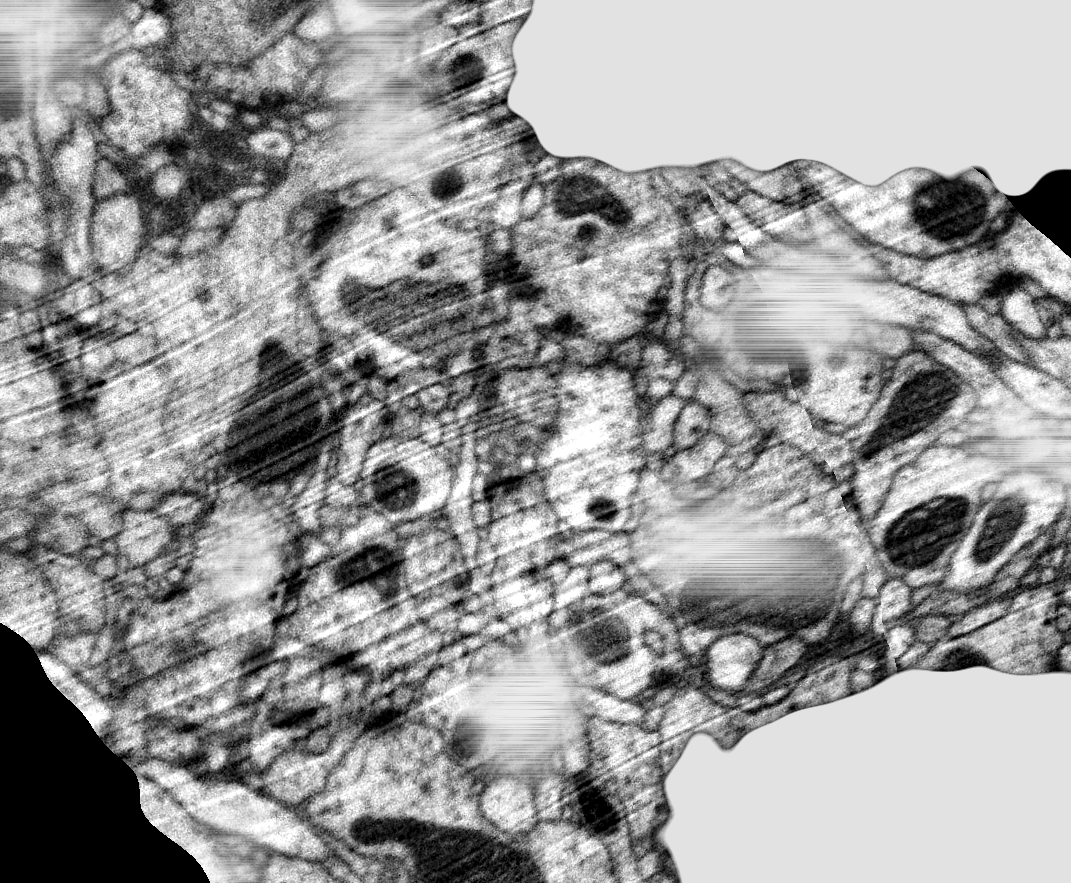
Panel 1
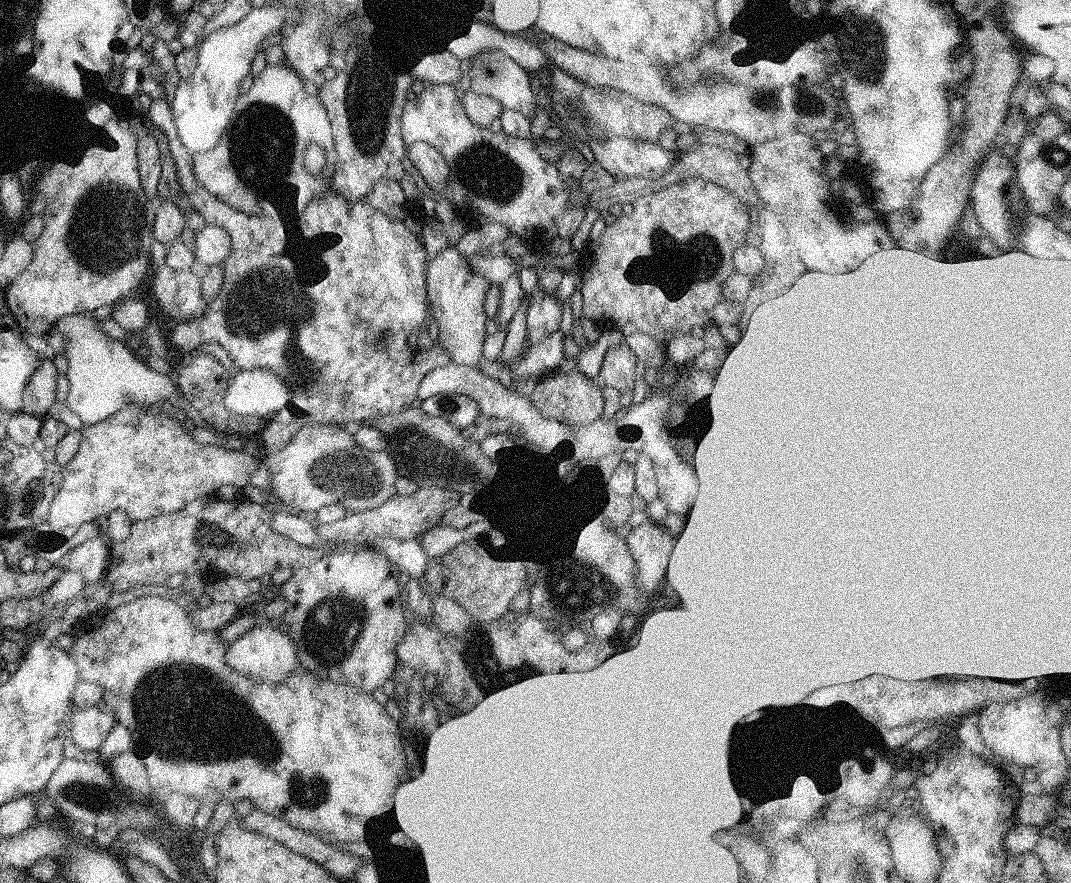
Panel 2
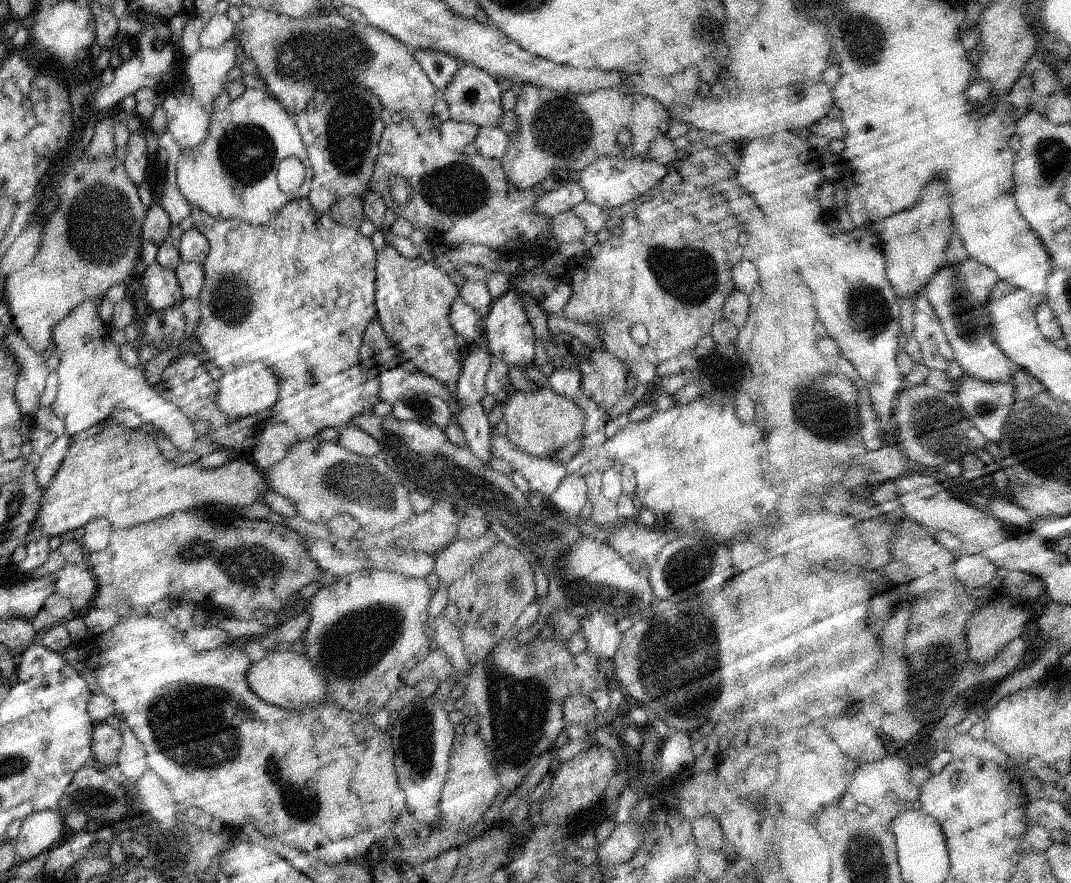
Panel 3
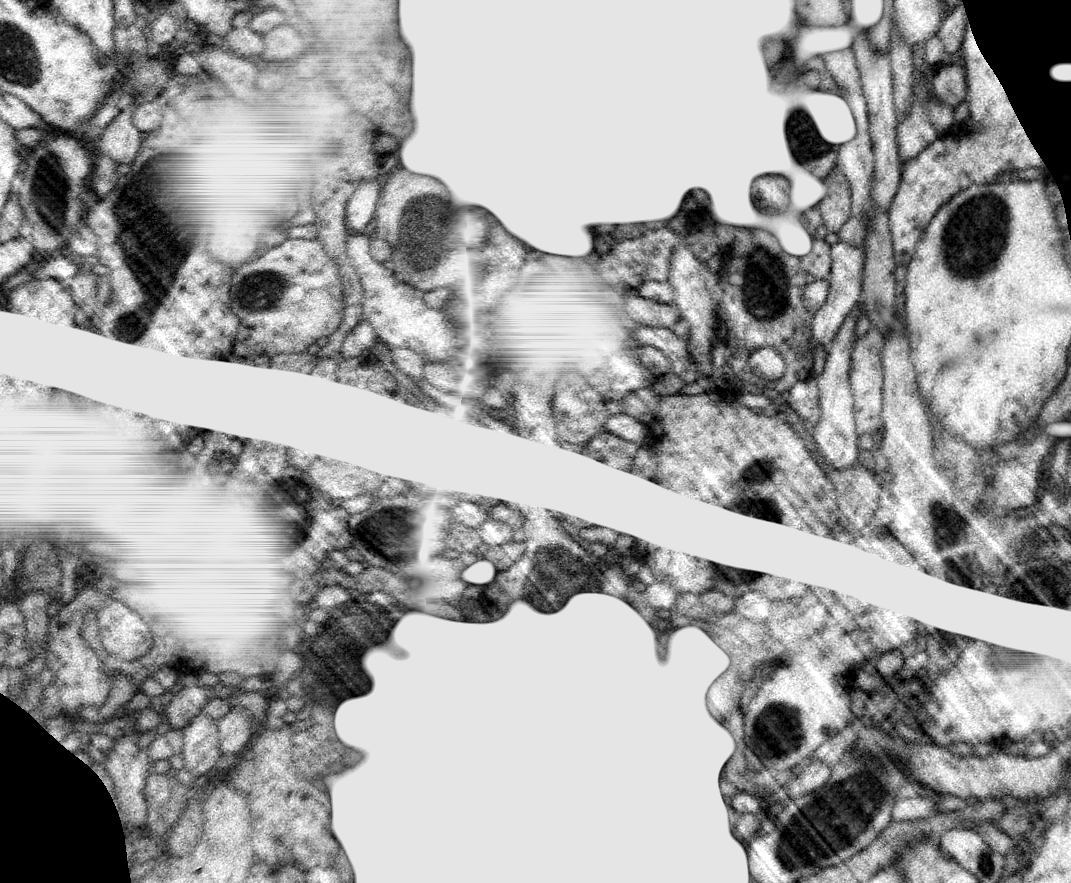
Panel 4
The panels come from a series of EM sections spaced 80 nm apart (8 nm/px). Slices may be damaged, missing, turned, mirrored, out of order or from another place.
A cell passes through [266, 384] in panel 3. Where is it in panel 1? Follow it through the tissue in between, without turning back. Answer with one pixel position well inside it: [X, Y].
[732, 658]

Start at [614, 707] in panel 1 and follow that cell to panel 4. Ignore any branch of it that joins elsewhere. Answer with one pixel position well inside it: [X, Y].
[360, 206]

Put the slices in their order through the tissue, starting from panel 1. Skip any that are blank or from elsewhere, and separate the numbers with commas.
1, 4, 2, 3

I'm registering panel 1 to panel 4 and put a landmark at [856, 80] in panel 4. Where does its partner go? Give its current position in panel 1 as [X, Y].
[995, 380]

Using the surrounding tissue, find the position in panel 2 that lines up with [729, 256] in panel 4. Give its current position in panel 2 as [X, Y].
[463, 209]

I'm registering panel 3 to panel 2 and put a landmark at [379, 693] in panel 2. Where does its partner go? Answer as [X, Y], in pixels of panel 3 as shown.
[384, 713]

